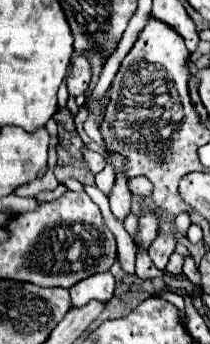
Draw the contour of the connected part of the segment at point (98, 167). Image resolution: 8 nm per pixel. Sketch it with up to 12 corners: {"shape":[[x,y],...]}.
{"shape":[[84,150],[84,160],[92,174],[106,166],[98,152]]}

